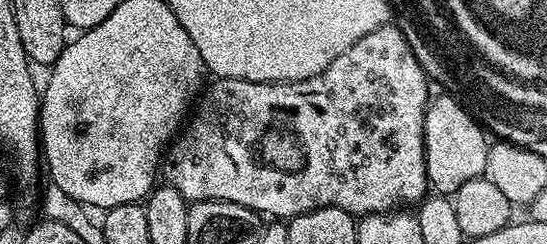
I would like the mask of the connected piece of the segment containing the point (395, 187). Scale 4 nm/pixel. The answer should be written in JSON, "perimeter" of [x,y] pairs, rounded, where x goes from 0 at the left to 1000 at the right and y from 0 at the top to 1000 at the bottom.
{"perimeter":[[[709,94],[689,111],[689,127],[675,127],[675,143],[653,160],[653,176],[645,176],[645,193],[638,193],[623,225],[616,225],[616,242],[609,242],[609,258],[601,258],[601,275],[594,275],[590,299],[572,307],[556,332],[450,332],[448,324],[404,316],[388,336],[388,348],[384,336],[377,352],[375,377],[362,402],[360,426],[355,434],[346,492],[333,516],[331,541],[305,598],[294,664],[296,721],[305,721],[300,725],[303,754],[331,783],[331,799],[344,832],[417,824],[446,840],[452,857],[464,857],[475,881],[490,873],[495,885],[490,893],[495,898],[548,889],[552,873],[563,873],[587,848],[623,848],[623,865],[662,898],[680,873],[713,873],[731,848],[764,844],[782,803],[784,746],[773,492],[784,426],[784,393],[781,398],[784,320],[766,266],[762,230],[750,201],[739,123],[731,107],[728,119],[720,94]]]}

